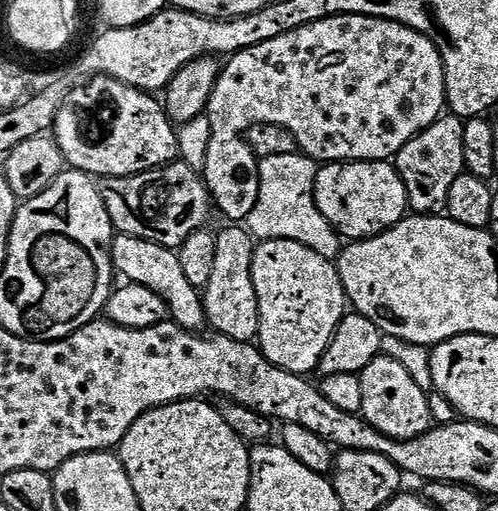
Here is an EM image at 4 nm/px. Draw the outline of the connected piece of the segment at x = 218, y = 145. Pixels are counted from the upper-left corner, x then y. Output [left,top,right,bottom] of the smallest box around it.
[202,17,446,223]

